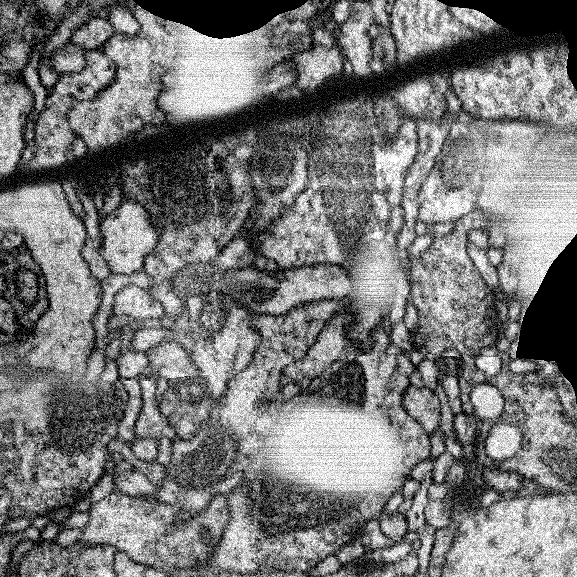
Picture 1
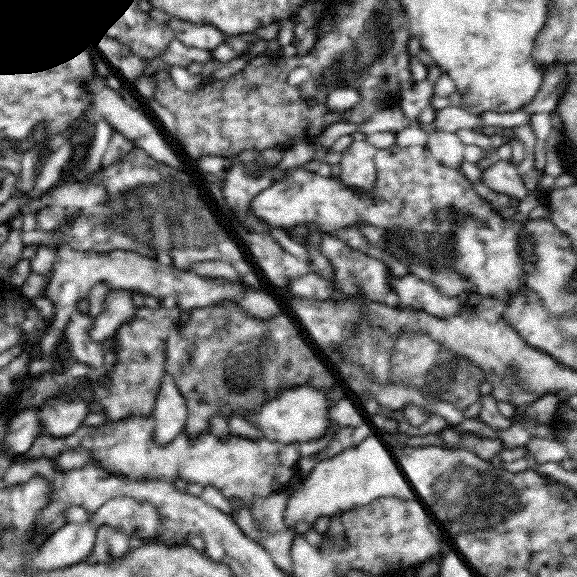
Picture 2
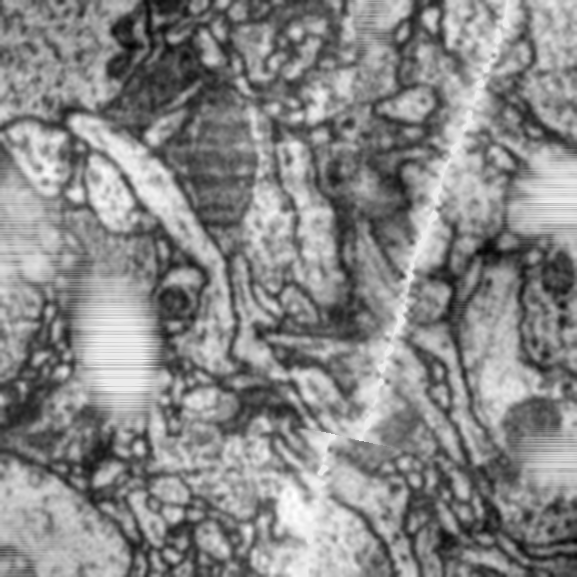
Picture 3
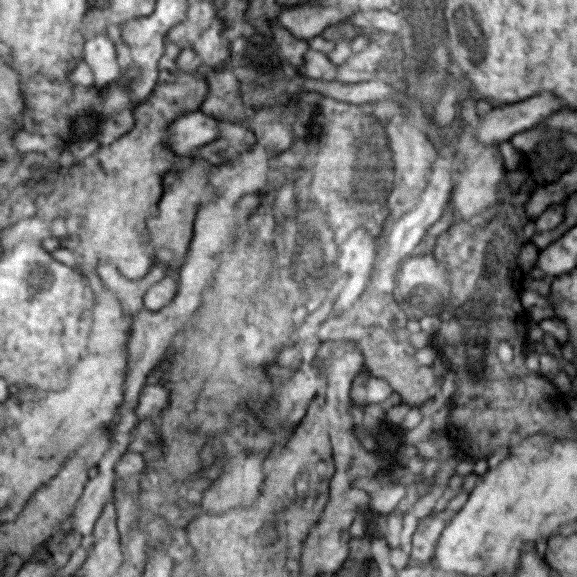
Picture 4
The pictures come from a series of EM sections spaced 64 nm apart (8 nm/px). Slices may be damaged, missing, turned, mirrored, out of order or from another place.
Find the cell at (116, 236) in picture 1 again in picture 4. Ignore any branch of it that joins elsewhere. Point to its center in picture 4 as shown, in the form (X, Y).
(172, 230)

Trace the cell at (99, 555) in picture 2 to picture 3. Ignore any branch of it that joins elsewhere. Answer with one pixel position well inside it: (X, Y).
(521, 55)

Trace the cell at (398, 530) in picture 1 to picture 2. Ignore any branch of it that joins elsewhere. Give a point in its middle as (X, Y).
(503, 176)

